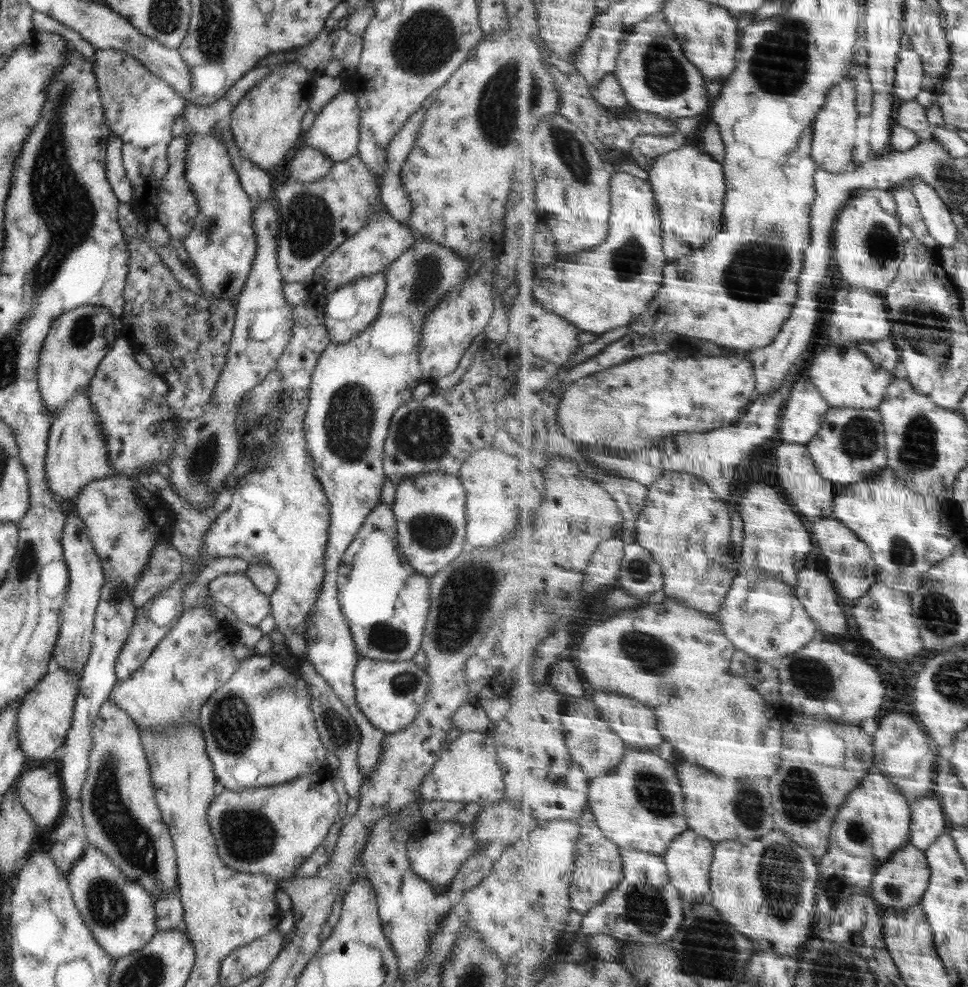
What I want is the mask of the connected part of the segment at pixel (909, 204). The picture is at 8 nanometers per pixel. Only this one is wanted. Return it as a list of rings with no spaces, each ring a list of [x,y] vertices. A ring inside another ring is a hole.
[[[910,185],[895,189],[894,194],[899,204],[903,224],[911,227],[914,236],[924,242],[926,246],[939,247],[939,240],[930,232],[921,209],[921,204]]]

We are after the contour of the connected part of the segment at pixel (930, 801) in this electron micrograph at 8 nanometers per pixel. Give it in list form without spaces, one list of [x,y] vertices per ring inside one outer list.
[[[935,796],[911,800],[913,807],[913,837],[911,844],[927,851],[944,833],[948,820],[941,799]]]

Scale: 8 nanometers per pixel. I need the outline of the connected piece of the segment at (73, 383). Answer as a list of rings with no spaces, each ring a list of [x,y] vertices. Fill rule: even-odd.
[[[84,305],[68,314],[57,316],[52,321],[40,349],[37,366],[40,396],[52,418],[81,388],[89,384],[100,361],[114,346],[114,341],[120,334],[114,328],[114,319],[110,309],[104,306]]]

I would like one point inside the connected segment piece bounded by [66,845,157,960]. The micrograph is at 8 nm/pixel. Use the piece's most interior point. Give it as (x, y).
(120, 913)

